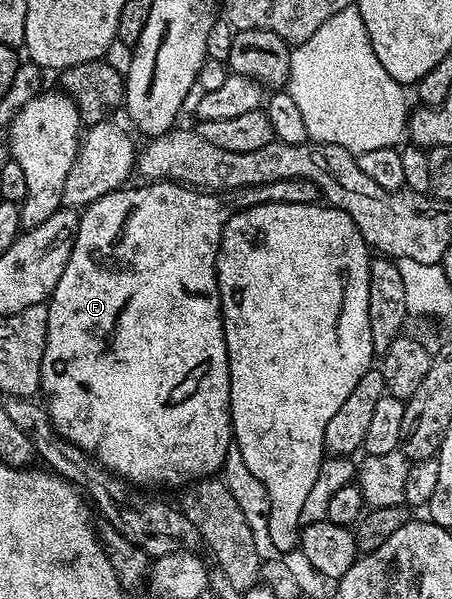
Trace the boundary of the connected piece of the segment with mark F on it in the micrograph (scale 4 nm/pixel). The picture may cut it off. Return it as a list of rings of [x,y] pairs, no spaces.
[[[147,181],[144,187],[124,186],[118,191],[111,191],[105,197],[93,201],[79,215],[79,226],[75,228],[75,244],[69,253],[69,261],[65,265],[65,273],[61,273],[61,281],[53,289],[51,298],[46,304],[47,308],[47,336],[45,337],[45,353],[41,357],[41,388],[42,398],[45,400],[47,414],[51,416],[51,423],[55,431],[62,439],[67,439],[73,445],[77,445],[92,459],[96,459],[102,467],[109,468],[120,479],[126,479],[128,483],[139,489],[151,489],[147,487],[176,487],[182,489],[188,483],[194,483],[197,479],[206,479],[222,472],[226,453],[233,446],[233,432],[231,430],[231,374],[229,373],[229,357],[225,345],[225,333],[223,332],[223,310],[219,307],[219,249],[223,246],[223,231],[227,223],[240,210],[241,203],[227,193],[212,193],[206,189],[196,189],[190,185],[184,185],[178,181]]]

